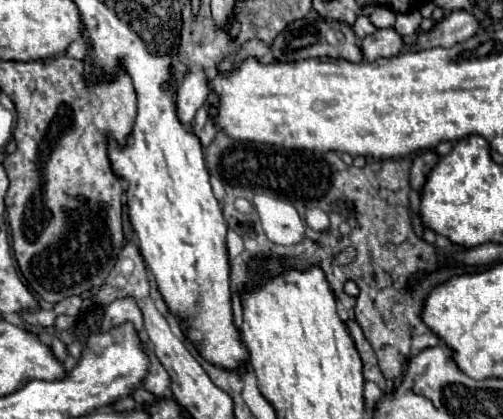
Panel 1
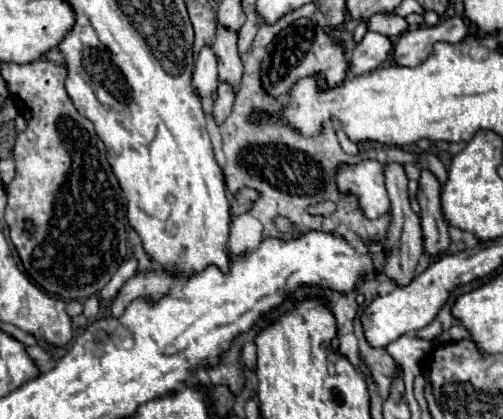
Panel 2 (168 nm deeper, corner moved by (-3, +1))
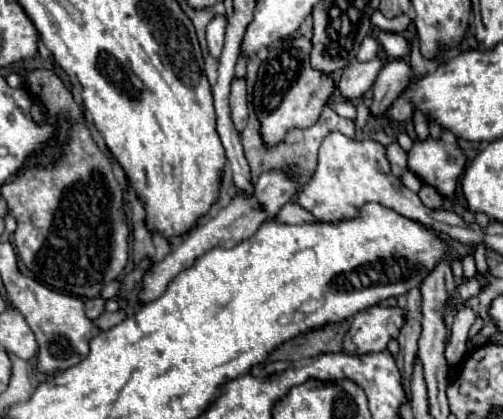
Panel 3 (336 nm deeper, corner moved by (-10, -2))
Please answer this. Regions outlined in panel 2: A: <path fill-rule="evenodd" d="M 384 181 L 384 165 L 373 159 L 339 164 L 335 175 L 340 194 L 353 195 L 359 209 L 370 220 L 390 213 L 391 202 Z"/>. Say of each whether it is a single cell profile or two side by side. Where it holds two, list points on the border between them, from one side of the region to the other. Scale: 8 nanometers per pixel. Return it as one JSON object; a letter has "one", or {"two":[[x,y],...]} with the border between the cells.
{"A":"one"}

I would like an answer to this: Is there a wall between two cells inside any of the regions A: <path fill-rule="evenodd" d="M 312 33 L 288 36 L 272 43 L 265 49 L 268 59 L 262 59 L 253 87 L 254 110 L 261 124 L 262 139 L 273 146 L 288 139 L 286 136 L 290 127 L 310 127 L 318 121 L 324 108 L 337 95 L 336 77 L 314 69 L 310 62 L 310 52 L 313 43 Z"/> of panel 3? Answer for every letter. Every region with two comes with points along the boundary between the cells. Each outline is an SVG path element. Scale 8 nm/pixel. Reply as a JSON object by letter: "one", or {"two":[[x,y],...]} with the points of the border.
{"A":"one"}

